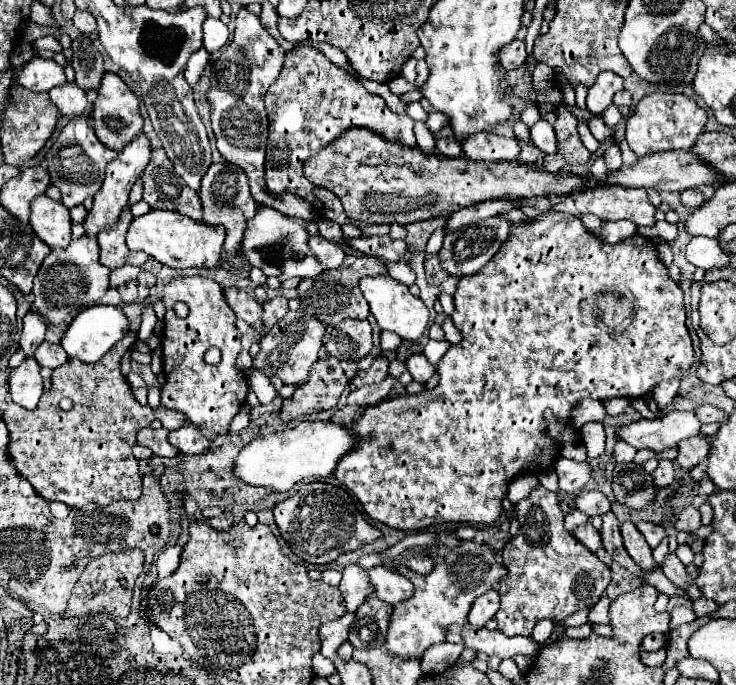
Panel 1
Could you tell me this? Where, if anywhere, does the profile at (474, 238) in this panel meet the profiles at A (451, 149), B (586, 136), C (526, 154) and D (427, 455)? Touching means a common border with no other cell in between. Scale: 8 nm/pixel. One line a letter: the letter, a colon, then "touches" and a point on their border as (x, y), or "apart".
A: apart
B: apart
C: apart
D: touches (492, 257)

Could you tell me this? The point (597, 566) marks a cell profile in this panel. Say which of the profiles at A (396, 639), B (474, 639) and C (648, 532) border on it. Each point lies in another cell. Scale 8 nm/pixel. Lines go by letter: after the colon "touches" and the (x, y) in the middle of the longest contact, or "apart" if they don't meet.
A: touches (504, 568)
B: touches (512, 636)
C: apart

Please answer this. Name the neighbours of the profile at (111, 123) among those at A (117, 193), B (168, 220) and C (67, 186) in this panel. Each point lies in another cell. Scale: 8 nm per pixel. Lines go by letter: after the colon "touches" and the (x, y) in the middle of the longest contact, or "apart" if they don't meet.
A: touches (130, 141)
B: apart
C: touches (98, 137)

